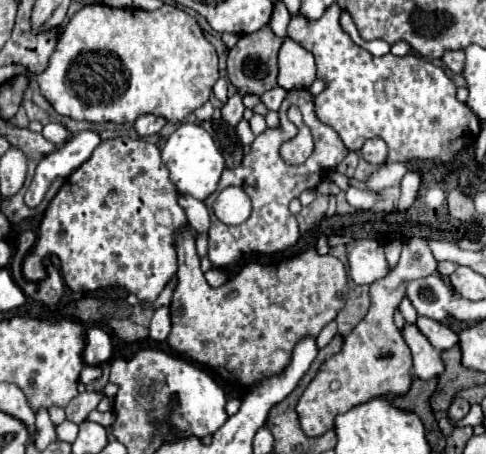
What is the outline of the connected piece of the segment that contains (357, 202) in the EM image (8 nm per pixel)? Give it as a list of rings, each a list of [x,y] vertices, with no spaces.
[[[350,187],[350,189],[346,191],[346,199],[348,199],[348,203],[350,203],[352,207],[362,209],[362,211],[372,209],[372,205],[374,205],[374,193],[364,191],[364,189],[356,189],[356,187]]]

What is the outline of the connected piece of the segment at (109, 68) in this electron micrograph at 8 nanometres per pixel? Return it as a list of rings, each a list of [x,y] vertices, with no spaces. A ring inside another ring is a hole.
[[[104,3],[102,5],[84,5],[80,11],[74,13],[74,17],[64,27],[64,35],[60,35],[56,51],[48,61],[48,67],[44,69],[44,73],[38,75],[40,91],[48,99],[48,103],[56,109],[56,113],[72,117],[76,121],[88,121],[88,123],[106,123],[106,121],[134,123],[140,115],[146,115],[146,113],[152,113],[156,117],[164,117],[168,123],[180,123],[180,121],[184,121],[186,115],[190,115],[192,111],[196,111],[198,107],[202,107],[208,101],[216,81],[218,81],[218,55],[216,55],[214,47],[204,37],[196,19],[174,5],[162,5],[158,11],[144,11],[144,9],[136,9],[136,7],[116,9],[116,7],[110,7]]]

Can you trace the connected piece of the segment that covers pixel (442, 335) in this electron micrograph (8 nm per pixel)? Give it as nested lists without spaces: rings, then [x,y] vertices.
[[[418,317],[416,319],[416,327],[420,329],[420,333],[434,345],[434,349],[438,351],[446,351],[450,347],[454,347],[458,343],[458,333],[454,333],[450,327],[428,319],[428,317]]]

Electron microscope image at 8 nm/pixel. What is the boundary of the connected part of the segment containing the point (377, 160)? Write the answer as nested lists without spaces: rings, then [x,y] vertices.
[[[380,137],[368,139],[364,143],[364,147],[360,149],[360,155],[372,165],[384,165],[386,157],[388,157],[388,145]]]

